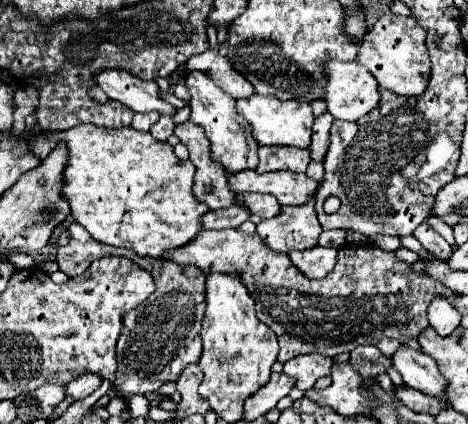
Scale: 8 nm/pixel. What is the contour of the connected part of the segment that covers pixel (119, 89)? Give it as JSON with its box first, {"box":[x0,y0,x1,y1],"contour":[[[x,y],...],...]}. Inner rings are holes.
{"box":[95,70,175,116],"contour":[[[101,70],[101,74],[95,76],[95,82],[97,82],[97,86],[103,92],[107,92],[107,96],[111,100],[121,102],[123,106],[127,106],[133,112],[153,112],[153,110],[157,110],[159,114],[169,114],[169,116],[173,116],[173,112],[175,112],[175,108],[171,104],[167,104],[165,100],[161,100],[159,88],[157,88],[157,84],[153,80],[135,78],[133,74],[129,74],[125,70]]]}

